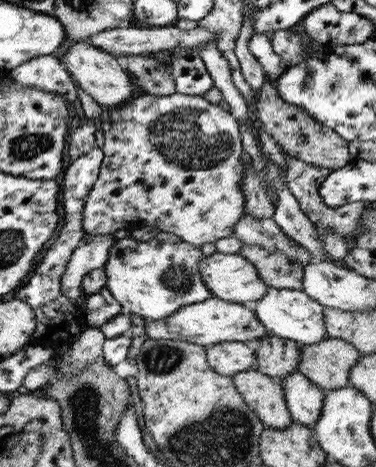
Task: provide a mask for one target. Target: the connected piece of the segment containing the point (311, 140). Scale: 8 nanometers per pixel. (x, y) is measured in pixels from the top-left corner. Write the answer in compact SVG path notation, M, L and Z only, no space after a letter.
M265 81L258 92L255 112L257 121L261 121L265 132L281 146L285 154L291 154L299 160L331 171L340 170L354 159L350 153L349 141L343 139L333 129L321 124L319 120L309 116L301 106L283 100L275 84L269 81Z

